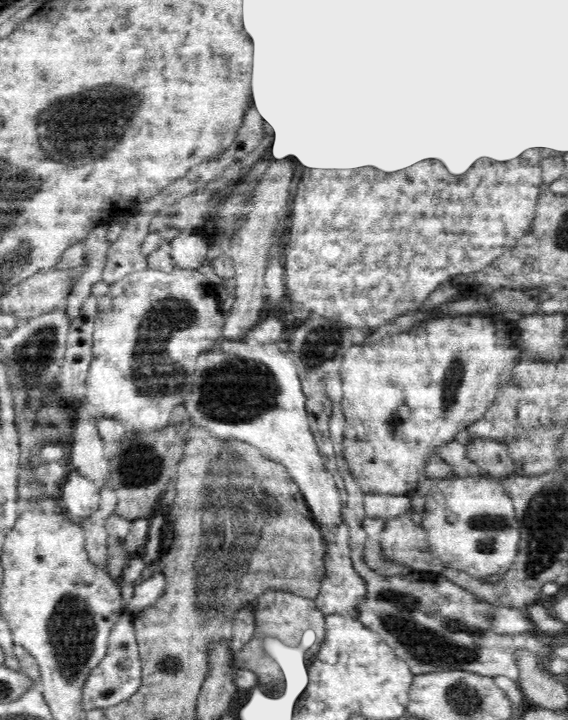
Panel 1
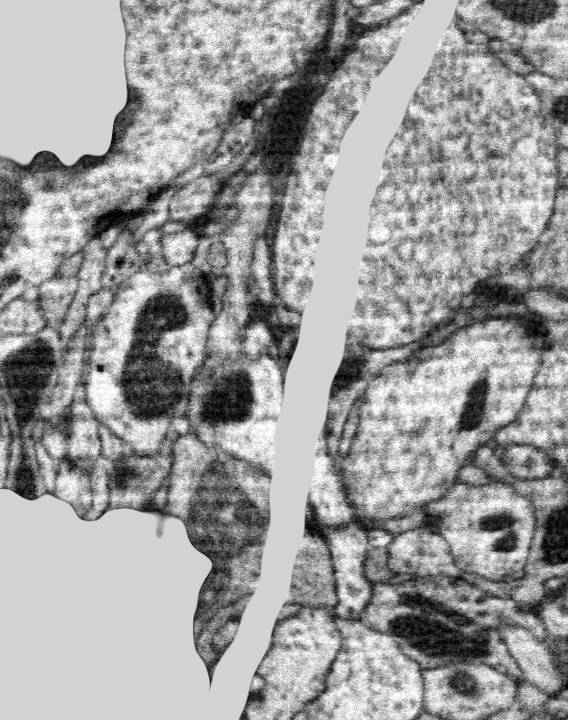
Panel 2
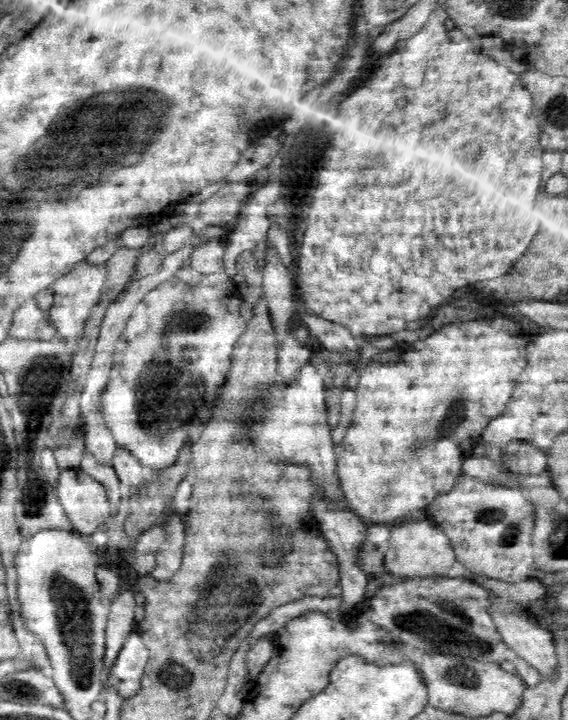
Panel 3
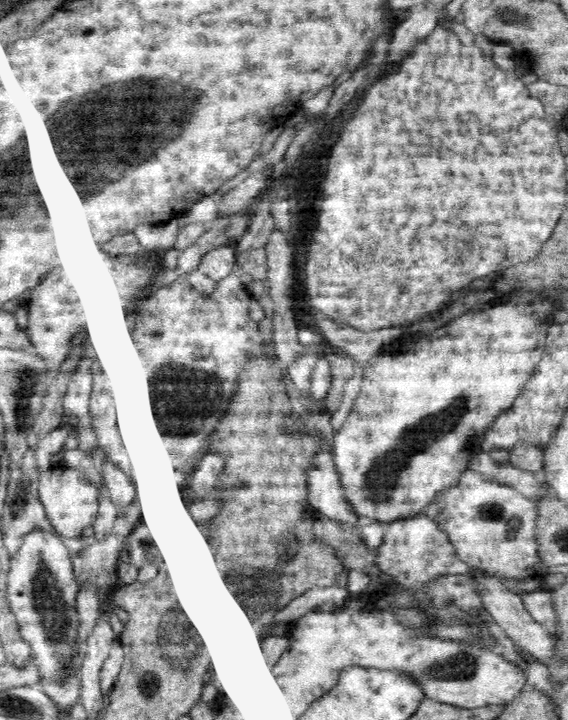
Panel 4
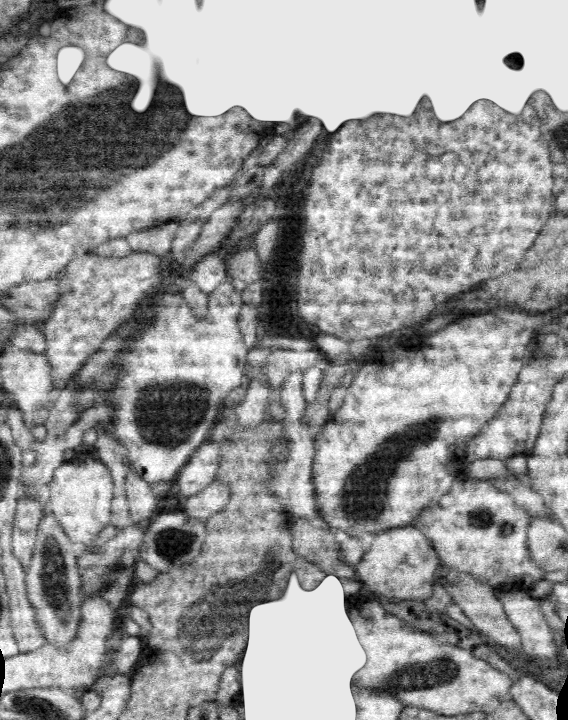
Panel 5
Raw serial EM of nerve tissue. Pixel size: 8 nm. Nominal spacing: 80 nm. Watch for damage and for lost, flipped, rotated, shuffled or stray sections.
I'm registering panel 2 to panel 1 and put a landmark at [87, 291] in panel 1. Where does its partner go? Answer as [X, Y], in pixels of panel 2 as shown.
[80, 301]

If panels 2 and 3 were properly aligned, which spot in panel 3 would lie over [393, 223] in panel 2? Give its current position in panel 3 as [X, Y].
[371, 218]

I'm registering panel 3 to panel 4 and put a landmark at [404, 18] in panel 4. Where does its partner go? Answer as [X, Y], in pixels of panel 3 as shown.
[385, 32]

